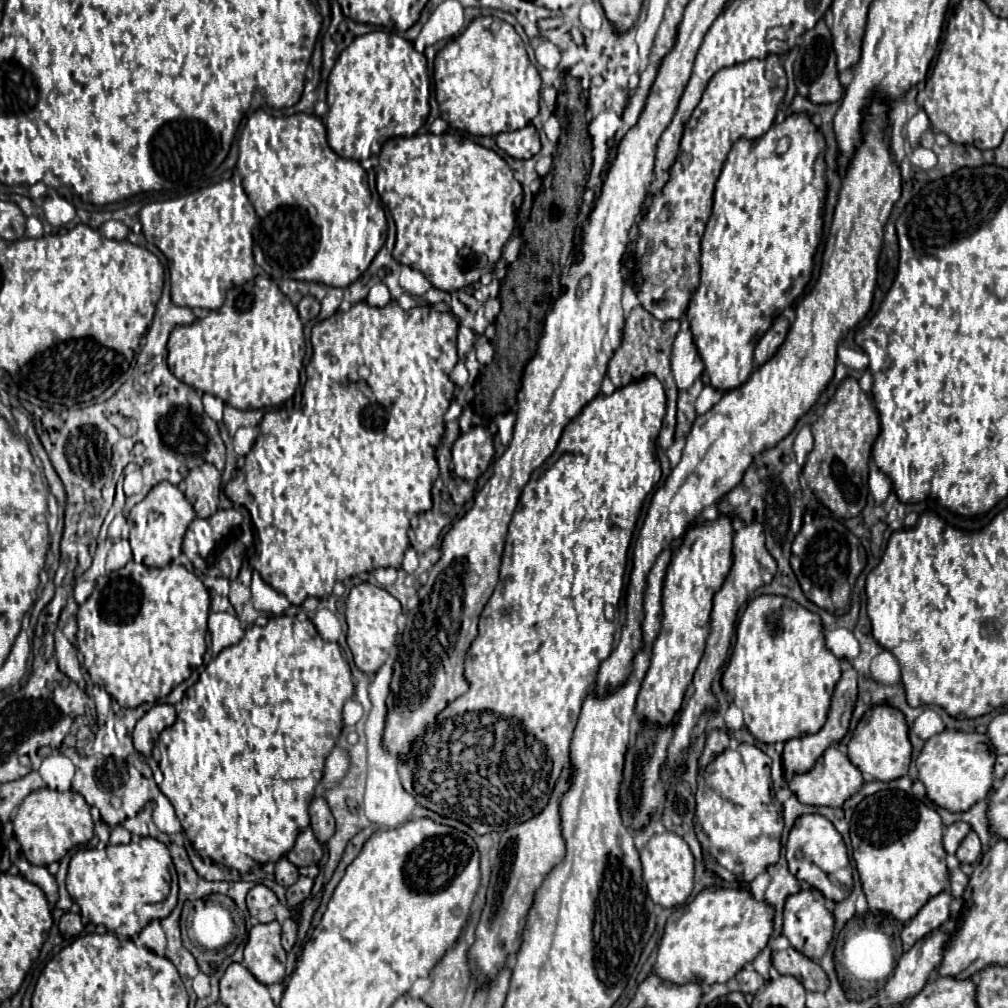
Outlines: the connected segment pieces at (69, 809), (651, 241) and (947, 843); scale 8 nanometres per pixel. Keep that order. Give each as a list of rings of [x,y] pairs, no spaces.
[[[50,788],[34,790],[18,806],[18,814],[14,818],[14,836],[28,862],[36,866],[48,866],[50,862],[58,862],[74,846],[86,844],[94,836],[90,806],[84,802],[82,794],[70,790],[68,792],[56,792]]]
[[[774,54],[768,56],[766,60],[748,60],[730,68],[722,68],[708,82],[700,104],[696,106],[684,128],[680,154],[670,170],[670,180],[666,182],[664,190],[654,198],[648,214],[638,222],[640,240],[634,250],[632,280],[640,304],[656,318],[670,320],[670,318],[680,318],[686,312],[690,298],[700,284],[700,240],[712,210],[714,184],[720,176],[726,156],[740,138],[754,140],[764,136],[772,128],[784,96],[786,96],[786,74],[780,64],[780,58]]]
[[[954,822],[946,828],[944,832],[944,850],[948,852],[948,856],[954,856],[960,842],[964,840],[964,836],[970,832],[970,826],[966,822]]]

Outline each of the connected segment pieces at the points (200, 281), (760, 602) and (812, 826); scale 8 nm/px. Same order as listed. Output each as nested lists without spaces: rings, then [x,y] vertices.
[[[230,180],[188,196],[146,204],[139,212],[139,221],[145,239],[154,236],[154,244],[168,258],[172,302],[178,306],[216,310],[222,306],[226,290],[254,278],[254,239],[250,232],[256,212],[246,192]]]
[[[758,596],[748,604],[736,628],[736,644],[722,674],[722,688],[744,712],[744,724],[756,740],[776,744],[804,734],[816,734],[816,730],[820,730],[826,722],[830,698],[838,680],[840,664],[838,658],[824,646],[818,614],[812,614],[798,602],[784,596]]]
[[[804,814],[796,820],[796,824],[790,830],[788,844],[786,844],[786,860],[790,866],[790,872],[800,880],[812,886],[814,890],[822,892],[826,900],[842,902],[848,898],[852,890],[852,866],[848,860],[848,850],[838,834],[838,830],[832,826],[830,820],[826,820],[820,814]]]

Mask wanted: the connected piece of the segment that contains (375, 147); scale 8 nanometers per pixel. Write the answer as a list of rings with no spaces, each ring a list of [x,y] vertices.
[[[376,30],[364,36],[358,36],[336,60],[332,74],[328,78],[328,144],[342,158],[366,160],[370,154],[378,154],[382,146],[396,136],[414,136],[426,122],[430,106],[431,77],[426,68],[426,56],[416,52],[410,40],[400,38],[398,34]]]

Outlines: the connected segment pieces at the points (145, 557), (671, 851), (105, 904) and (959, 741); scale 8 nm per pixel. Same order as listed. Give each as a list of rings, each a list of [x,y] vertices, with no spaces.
[[[170,482],[156,484],[148,496],[132,508],[127,518],[130,523],[129,543],[133,560],[146,566],[168,566],[182,554],[182,538],[194,518],[194,508],[178,486]]]
[[[672,832],[654,834],[648,840],[648,844],[640,850],[640,858],[642,858],[644,882],[648,886],[648,896],[652,898],[654,904],[662,908],[674,908],[686,902],[694,884],[694,856],[682,836]]]
[[[136,838],[120,846],[100,846],[78,850],[68,866],[66,888],[80,906],[80,914],[94,924],[102,924],[116,936],[136,936],[150,920],[166,918],[176,904],[164,908],[144,908],[146,904],[162,904],[172,890],[170,876],[172,858],[168,848],[154,838]]]
[[[944,730],[926,740],[922,754],[916,758],[918,780],[924,784],[930,802],[950,812],[966,812],[988,796],[994,782],[994,760],[996,756],[988,748],[984,734]]]

